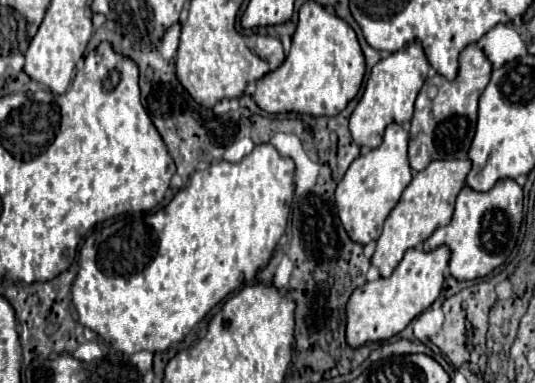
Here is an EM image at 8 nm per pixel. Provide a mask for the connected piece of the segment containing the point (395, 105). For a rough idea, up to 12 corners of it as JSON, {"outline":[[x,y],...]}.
{"outline":[[419,41],[381,59],[351,113],[357,145],[379,147],[413,117],[429,63]]}

